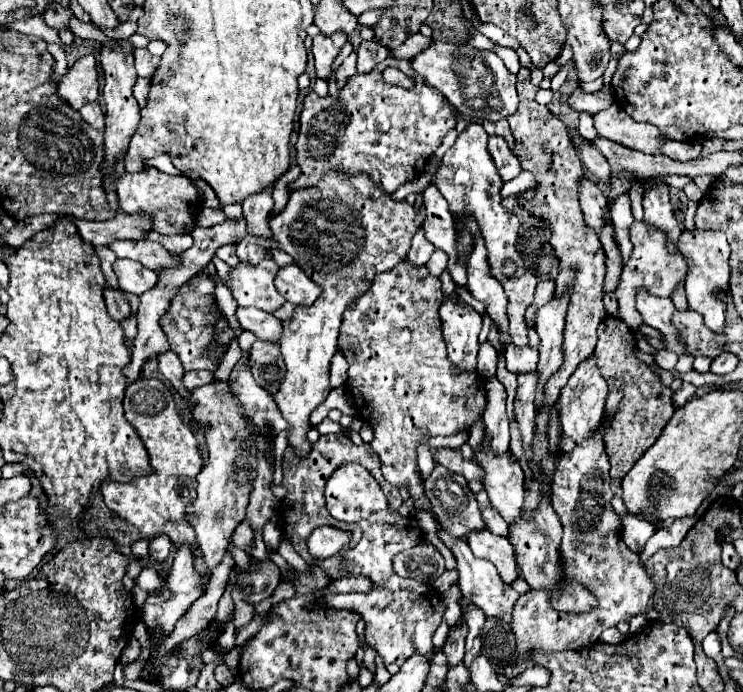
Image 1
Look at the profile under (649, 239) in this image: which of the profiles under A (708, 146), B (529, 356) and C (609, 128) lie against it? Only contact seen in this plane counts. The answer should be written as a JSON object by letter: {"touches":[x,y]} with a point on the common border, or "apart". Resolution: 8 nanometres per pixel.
{"A":"apart","B":"apart","C":"apart"}

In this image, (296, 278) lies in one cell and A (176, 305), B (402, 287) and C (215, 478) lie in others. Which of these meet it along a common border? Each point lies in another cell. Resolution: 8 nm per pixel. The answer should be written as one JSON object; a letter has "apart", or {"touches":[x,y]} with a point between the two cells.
{"A":"apart","B":"apart","C":"apart"}

